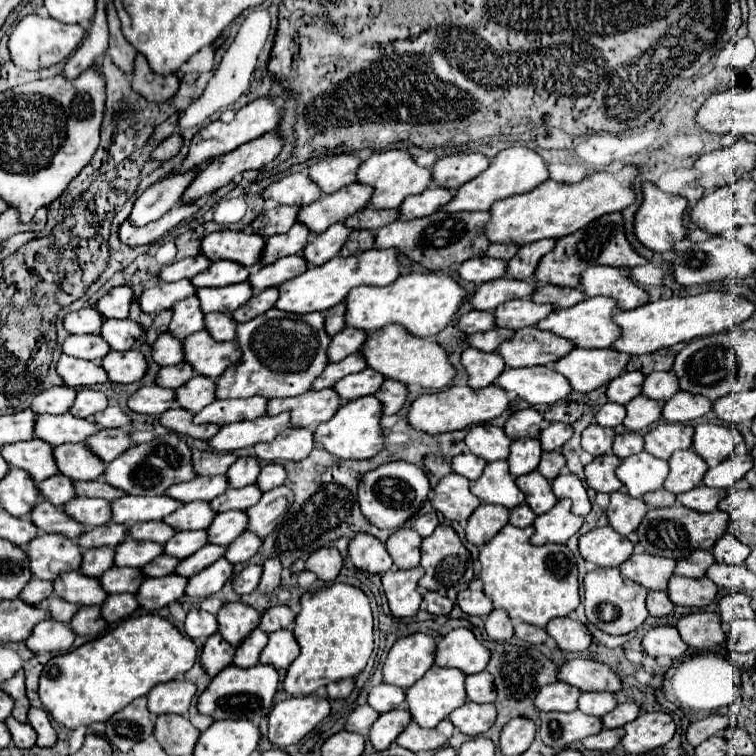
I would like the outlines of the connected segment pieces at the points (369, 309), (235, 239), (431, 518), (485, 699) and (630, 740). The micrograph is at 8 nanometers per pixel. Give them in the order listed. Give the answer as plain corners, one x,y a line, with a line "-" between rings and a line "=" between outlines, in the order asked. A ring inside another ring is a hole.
410,273
410,275
398,277
394,283
386,287
352,289
346,297
344,321
346,321
346,327
354,327
366,333
398,323
406,329
406,333
414,337
430,339
450,323
462,299
464,299
464,289
450,275
=
216,231
202,239
200,253
210,261
228,259
244,267
260,263
264,237
244,231
=
434,511
416,517
414,529
418,531
420,537
428,537
428,535
432,535
432,531
434,531
436,527
438,527
438,519
436,519
436,513
434,513
=
486,671
468,675
466,677
466,693
468,693
468,699
474,703
494,703
496,701
494,677
=
642,713
632,723
624,727
626,735
622,739
622,747
626,753
644,755
656,747
666,745
674,735
674,721
668,713

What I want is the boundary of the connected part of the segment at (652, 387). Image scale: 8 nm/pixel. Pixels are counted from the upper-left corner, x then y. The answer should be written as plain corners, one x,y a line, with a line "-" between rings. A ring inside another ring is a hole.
672,371
650,373
644,381
644,387
642,387
642,393
650,399
656,399
656,401
668,401
678,391
680,391
678,377

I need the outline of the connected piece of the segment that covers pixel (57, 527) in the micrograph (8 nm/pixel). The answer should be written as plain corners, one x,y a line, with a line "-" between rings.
40,497
30,513
30,521
42,531
42,533
58,533
70,539
76,539
86,527
78,525
74,519
70,519
60,507
50,505
44,497

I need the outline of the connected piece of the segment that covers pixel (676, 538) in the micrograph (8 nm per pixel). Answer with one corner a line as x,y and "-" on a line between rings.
676,503
666,509
650,509
636,533
646,553
680,561
682,557
688,557
696,549
710,551
712,549
710,545
714,545
726,533
726,529
728,529
728,513
722,513
722,509
716,509
712,513
698,513

